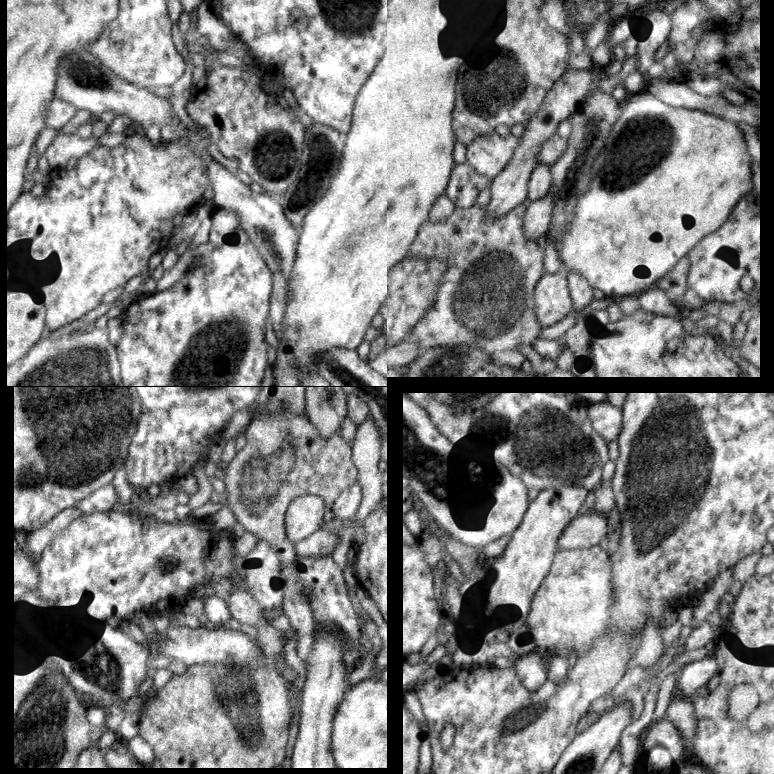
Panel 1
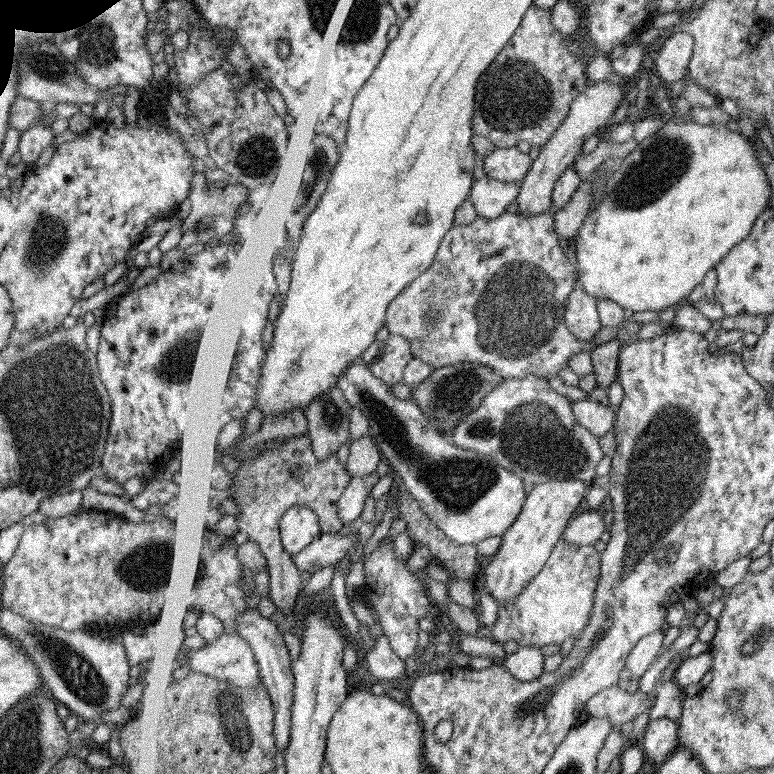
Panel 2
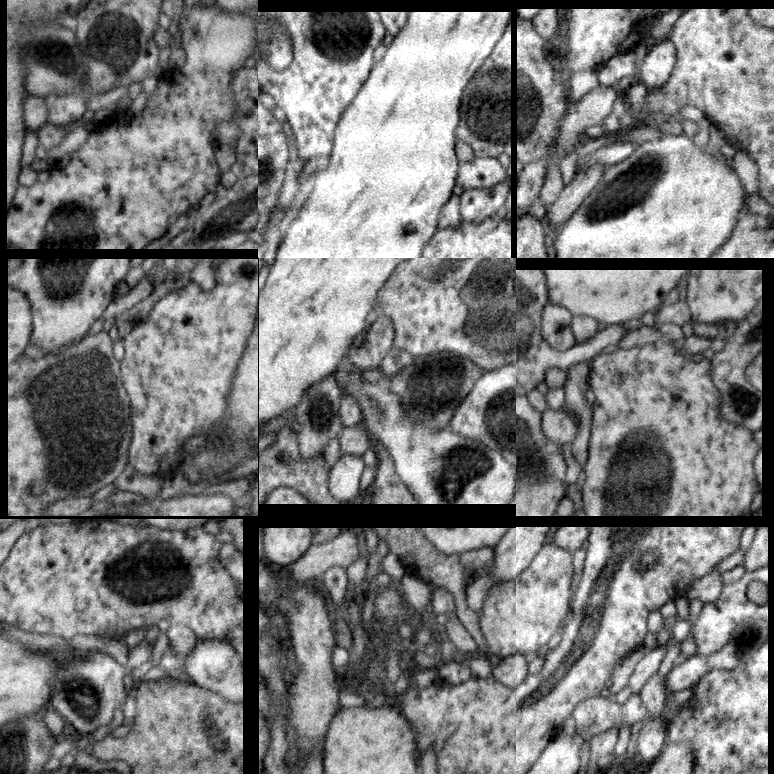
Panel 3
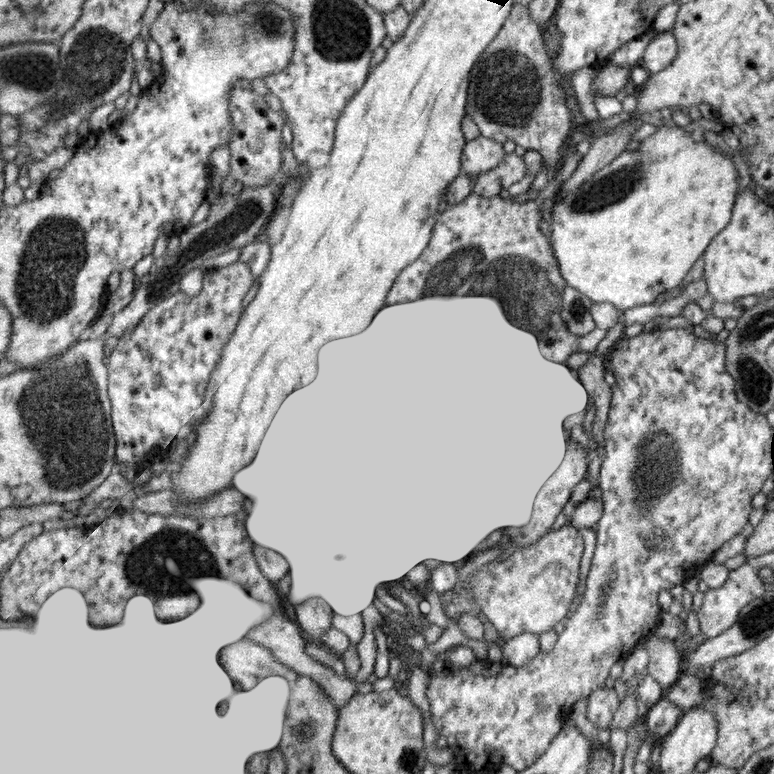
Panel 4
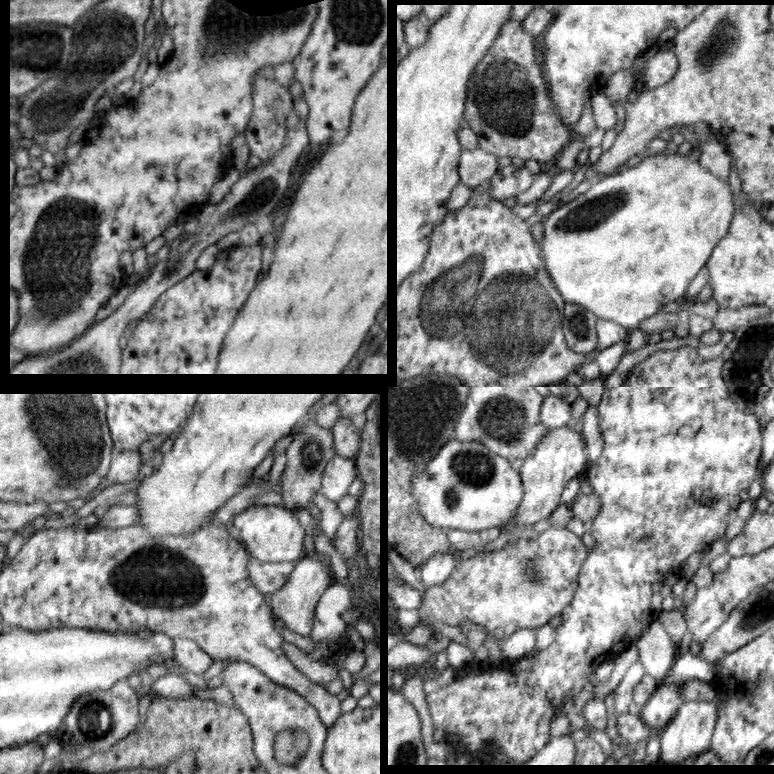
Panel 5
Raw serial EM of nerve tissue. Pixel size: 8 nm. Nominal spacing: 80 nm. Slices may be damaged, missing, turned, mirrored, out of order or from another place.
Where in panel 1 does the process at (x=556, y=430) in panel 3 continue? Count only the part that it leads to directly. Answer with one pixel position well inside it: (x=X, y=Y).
(x=606, y=419)

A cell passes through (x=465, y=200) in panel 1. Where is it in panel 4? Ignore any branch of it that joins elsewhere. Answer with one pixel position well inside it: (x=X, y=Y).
(x=496, y=182)

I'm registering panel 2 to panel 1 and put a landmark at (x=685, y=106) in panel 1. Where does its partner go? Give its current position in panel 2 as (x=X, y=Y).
(x=714, y=120)

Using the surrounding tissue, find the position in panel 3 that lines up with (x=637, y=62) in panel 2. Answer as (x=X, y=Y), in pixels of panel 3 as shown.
(x=625, y=68)

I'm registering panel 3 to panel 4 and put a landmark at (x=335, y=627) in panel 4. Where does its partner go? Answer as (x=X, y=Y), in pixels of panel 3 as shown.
(x=330, y=646)

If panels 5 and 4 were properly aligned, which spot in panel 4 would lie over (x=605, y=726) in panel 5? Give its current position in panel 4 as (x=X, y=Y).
(x=610, y=729)

